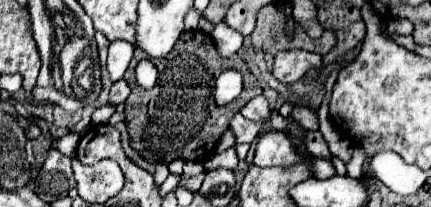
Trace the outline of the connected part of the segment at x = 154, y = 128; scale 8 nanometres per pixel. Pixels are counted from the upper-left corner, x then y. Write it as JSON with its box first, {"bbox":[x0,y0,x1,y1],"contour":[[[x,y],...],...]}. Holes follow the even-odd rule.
{"bbox":[124,30,262,162],"contour":[[[188,30],[178,38],[178,44],[174,44],[166,60],[154,60],[154,62],[162,74],[158,74],[158,82],[152,90],[140,88],[136,84],[134,74],[124,76],[126,80],[130,80],[132,88],[126,100],[126,112],[128,112],[126,124],[132,138],[132,146],[150,162],[156,162],[156,158],[162,158],[166,162],[172,162],[174,158],[206,160],[210,154],[214,154],[216,142],[228,128],[232,114],[238,112],[250,98],[262,94],[262,86],[256,80],[256,76],[248,70],[246,62],[238,54],[222,58],[216,52],[212,36],[202,30]],[[184,62],[186,62],[186,74],[174,74],[176,70],[180,70],[180,66],[184,66]],[[230,68],[242,74],[244,90],[230,104],[218,106],[214,100],[214,84],[216,78]]]}

